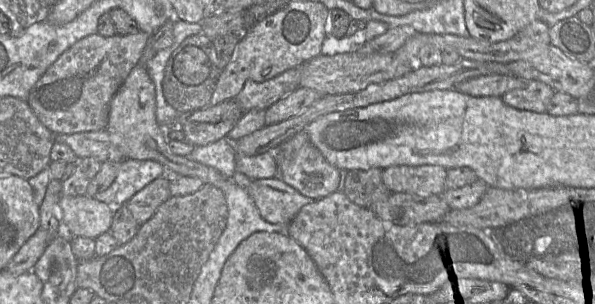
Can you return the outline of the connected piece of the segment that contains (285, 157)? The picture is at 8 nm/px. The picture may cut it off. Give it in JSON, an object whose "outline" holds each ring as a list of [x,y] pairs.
{"outline":[[[304,130],[280,147],[275,158],[282,181],[301,195],[317,200],[337,192],[340,184],[340,170],[325,159],[319,149],[310,142]]]}

